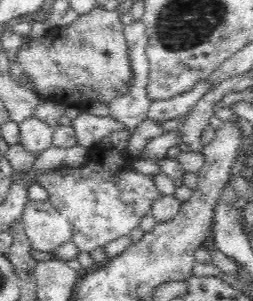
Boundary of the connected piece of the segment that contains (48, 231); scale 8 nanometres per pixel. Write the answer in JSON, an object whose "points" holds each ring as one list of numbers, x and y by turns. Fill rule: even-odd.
{"points":[[28,201,21,223,32,248,52,254,65,242,72,241,72,225,54,205,48,201]]}

